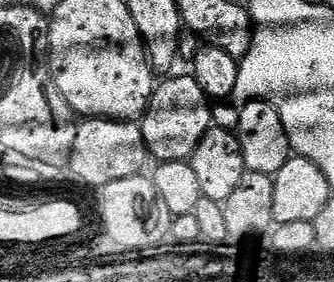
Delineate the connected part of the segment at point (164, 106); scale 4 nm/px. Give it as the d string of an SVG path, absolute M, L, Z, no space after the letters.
M191 74L185 76L166 77L154 89L152 100L145 115L141 118L141 133L144 136L144 142L148 155L158 163L163 162L182 162L188 161L193 155L194 150L201 142L204 134L212 128L212 105L205 91L199 86L196 79Z

